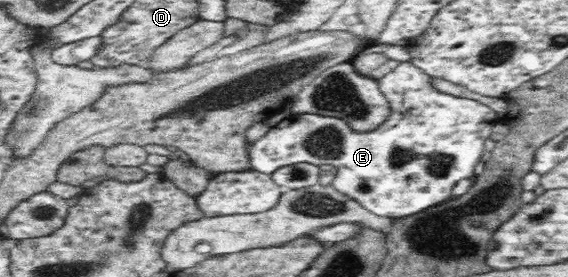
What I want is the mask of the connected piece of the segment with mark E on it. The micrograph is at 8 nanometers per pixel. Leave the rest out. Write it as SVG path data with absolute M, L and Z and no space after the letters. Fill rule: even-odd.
M410 61L409 63L399 62L399 67L395 67L389 75L385 75L385 77L379 81L378 86L381 87L381 93L385 95L387 99L391 99L391 110L393 110L391 119L388 119L383 126L379 127L379 129L369 133L355 134L355 132L351 132L349 125L339 118L307 113L297 115L292 114L272 126L271 129L263 137L257 139L257 141L253 141L253 143L245 141L243 146L245 146L246 161L249 162L251 170L265 174L273 174L273 171L278 167L291 165L291 163L307 162L319 166L323 164L333 165L338 168L337 175L335 175L335 178L331 183L335 190L341 192L343 195L348 195L349 197L357 199L365 209L369 209L369 211L372 211L375 215L387 218L395 217L393 220L398 220L401 219L401 217L405 218L415 215L415 213L419 213L420 211L425 211L427 207L433 207L433 205L437 205L437 203L447 201L449 197L452 198L453 185L457 184L457 181L475 178L473 170L475 169L475 165L479 163L481 156L484 156L485 141L491 137L493 127L495 127L497 121L503 120L499 117L498 113L495 113L495 111L491 109L491 107L487 107L487 105L483 105L483 103L479 103L479 101L473 101L473 99L459 99L459 97L453 97L453 95L435 91L429 81L430 77L421 69L413 67Z

